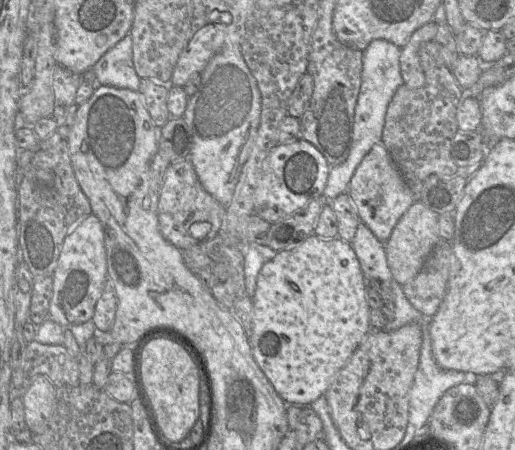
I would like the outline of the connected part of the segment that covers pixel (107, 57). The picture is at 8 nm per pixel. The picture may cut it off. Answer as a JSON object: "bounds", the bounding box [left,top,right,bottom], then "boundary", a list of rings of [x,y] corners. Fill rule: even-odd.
{"bounds":[92,34,141,90],"boundary":[[[129,34],[110,48],[92,69],[100,85],[139,90],[141,79],[133,66],[132,37]]]}

